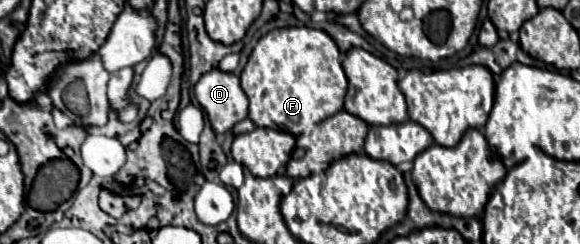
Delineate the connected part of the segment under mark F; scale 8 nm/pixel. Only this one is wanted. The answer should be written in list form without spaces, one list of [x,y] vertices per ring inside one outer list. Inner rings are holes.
[[[291,26],[291,28],[275,28],[269,34],[265,34],[253,48],[247,66],[241,72],[241,88],[249,98],[249,118],[255,122],[255,126],[275,128],[299,136],[311,124],[317,124],[319,120],[325,120],[327,116],[333,116],[335,112],[343,110],[347,77],[341,68],[339,56],[341,54],[335,40],[323,30]]]

